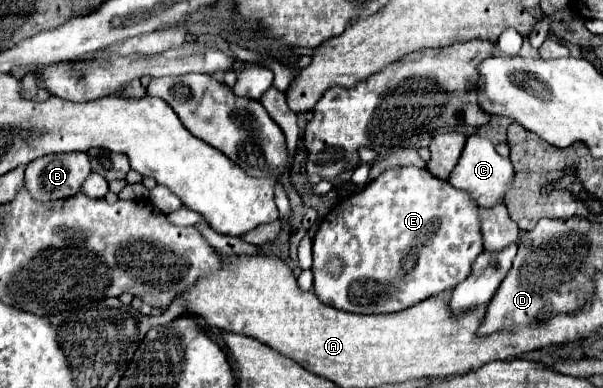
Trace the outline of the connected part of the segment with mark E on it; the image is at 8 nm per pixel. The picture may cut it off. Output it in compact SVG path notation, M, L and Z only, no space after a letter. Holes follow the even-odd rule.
M393 167L393 169L387 169L385 173L381 173L377 179L373 179L371 183L367 183L365 189L357 191L357 193L351 193L349 197L345 197L343 201L339 201L321 221L317 233L315 233L315 239L313 239L313 277L315 277L315 285L313 285L313 291L315 295L331 305L331 307L337 307L341 311L349 311L349 313L363 313L363 315L371 315L371 313L397 313L397 311L405 311L433 295L439 295L443 291L451 291L453 287L457 287L461 281L465 281L471 273L471 265L473 261L477 259L477 255L483 253L483 239L481 239L481 217L479 217L479 205L473 201L473 197L469 193L465 193L463 189L457 189L453 185L449 185L449 181L445 179L439 179L439 177L433 177L427 167ZM333 257L339 257L345 267L341 271L341 275L333 277L329 273L325 273L325 261L333 259Z

